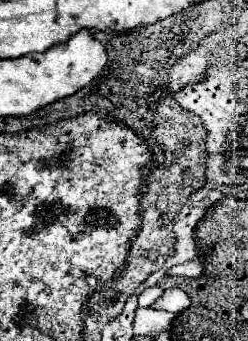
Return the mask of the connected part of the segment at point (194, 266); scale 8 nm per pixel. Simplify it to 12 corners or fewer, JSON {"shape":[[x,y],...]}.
{"shape":[[190,260],[172,266],[168,276],[200,276],[202,264]]}

